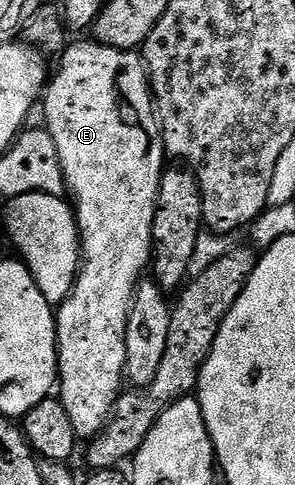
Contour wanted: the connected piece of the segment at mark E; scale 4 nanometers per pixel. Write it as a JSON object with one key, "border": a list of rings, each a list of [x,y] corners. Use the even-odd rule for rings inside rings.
{"border":[[[95,40],[80,41],[77,45],[69,44],[59,58],[60,70],[51,74],[46,85],[46,92],[42,97],[42,109],[44,105],[44,121],[48,134],[54,139],[54,147],[58,147],[58,159],[62,163],[64,183],[67,196],[74,206],[76,225],[80,229],[80,252],[82,260],[80,271],[76,275],[76,282],[70,291],[70,295],[55,310],[56,314],[56,344],[58,346],[58,399],[62,407],[66,407],[66,415],[70,415],[70,423],[74,423],[74,431],[77,438],[96,439],[104,432],[112,409],[116,405],[116,398],[122,392],[125,384],[124,368],[126,367],[126,323],[132,310],[132,297],[136,293],[136,286],[140,284],[149,268],[152,260],[152,228],[154,227],[154,211],[156,200],[160,190],[160,179],[166,168],[166,154],[164,151],[164,138],[160,132],[160,122],[154,98],[152,86],[148,80],[148,71],[144,67],[143,56],[139,52],[130,49],[115,49],[109,45],[101,45]]]}

